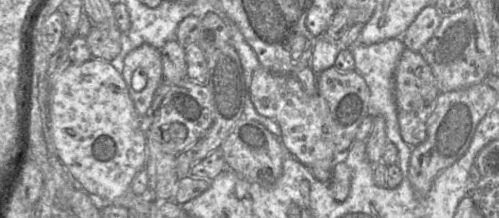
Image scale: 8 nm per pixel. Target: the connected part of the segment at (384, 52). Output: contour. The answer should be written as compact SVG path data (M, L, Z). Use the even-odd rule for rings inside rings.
M391 38L371 45L356 43L350 48L355 60L355 70L362 75L370 90L369 100L371 99L371 103L369 104L369 113L372 114L373 111L376 111L376 115L386 116L389 139L399 146L400 156L405 158L406 155L411 154L412 147L403 141L400 134L395 102L394 73L406 47L401 38Z

